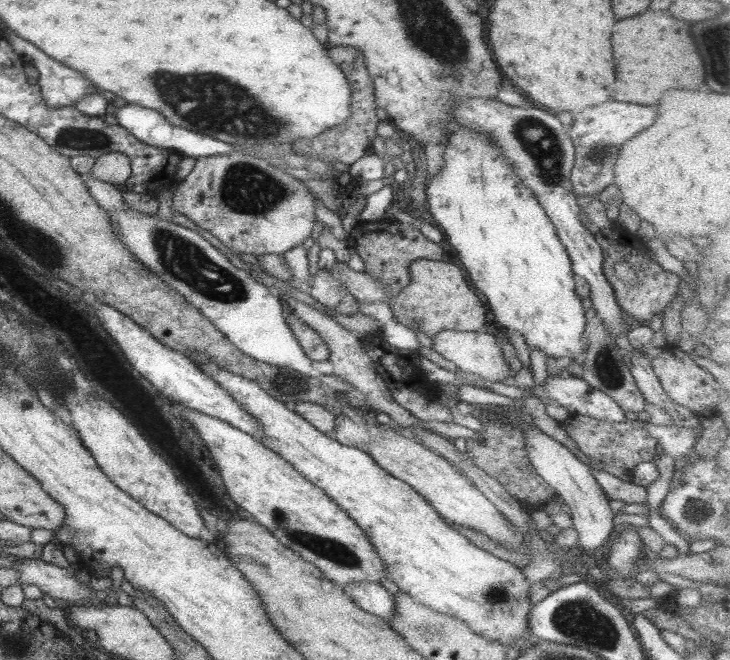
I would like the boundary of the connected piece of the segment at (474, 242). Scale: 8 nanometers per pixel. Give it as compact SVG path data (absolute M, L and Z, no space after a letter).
M455 126L455 130L449 131L446 136L442 155L445 164L441 165L441 170L439 170L435 176L426 178L426 206L428 207L429 214L431 214L433 220L437 223L437 226L443 230L443 234L445 234L445 238L449 245L453 247L454 252L457 252L457 256L461 261L461 266L465 268L469 280L473 282L473 286L485 297L487 306L489 307L488 310L492 312L495 318L494 321L500 326L503 326L503 328L506 328L509 332L521 334L528 348L538 348L538 350L544 352L547 357L567 357L573 360L579 356L583 350L583 344L581 344L582 332L588 329L589 326L585 324L585 316L581 301L579 301L577 295L575 295L569 257L555 234L553 224L549 222L544 210L537 204L537 200L531 196L531 192L529 192L527 188L523 188L521 184L517 184L519 180L513 176L511 166L503 160L503 155L500 153L500 150L490 141L487 135L469 130L465 127Z

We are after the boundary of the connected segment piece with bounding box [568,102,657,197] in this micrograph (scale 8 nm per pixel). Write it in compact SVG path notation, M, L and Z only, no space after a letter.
M605 102L595 108L582 108L582 111L574 117L568 132L574 146L573 168L570 172L573 195L595 196L612 184L613 166L622 144L633 138L637 132L649 128L655 116L657 110L653 108L623 102Z

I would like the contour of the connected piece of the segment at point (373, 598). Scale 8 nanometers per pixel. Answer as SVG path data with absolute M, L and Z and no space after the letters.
M351 583L342 587L344 593L361 609L389 622L392 617L393 595L377 583Z

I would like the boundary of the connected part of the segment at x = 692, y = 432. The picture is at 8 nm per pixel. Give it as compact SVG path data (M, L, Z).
M648 422L640 425L654 438L658 444L658 450L663 451L674 460L683 456L692 456L689 451L694 450L694 444L702 432L701 424L696 429L685 428L677 425L655 426Z

